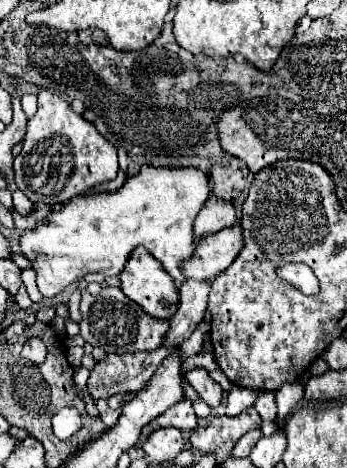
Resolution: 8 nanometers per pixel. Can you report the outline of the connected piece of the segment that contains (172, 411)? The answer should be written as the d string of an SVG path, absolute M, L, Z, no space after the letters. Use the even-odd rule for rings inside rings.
M181 399L179 403L175 403L163 415L155 417L155 421L149 423L149 431L161 429L161 427L177 427L177 429L193 431L197 427L197 415L193 411L193 401Z

